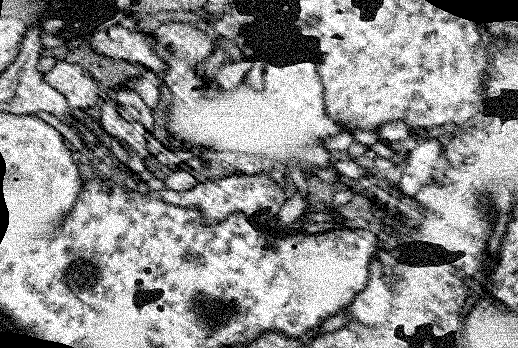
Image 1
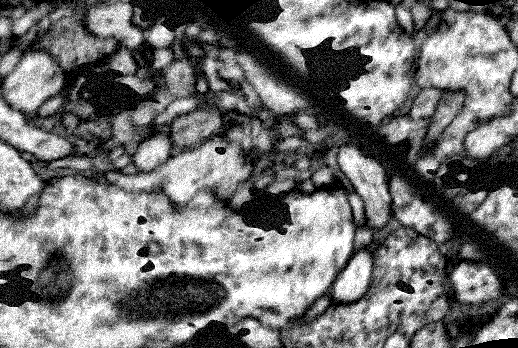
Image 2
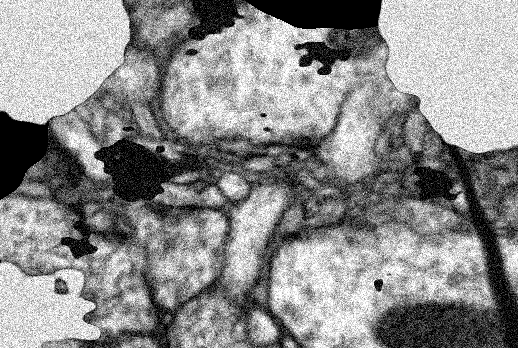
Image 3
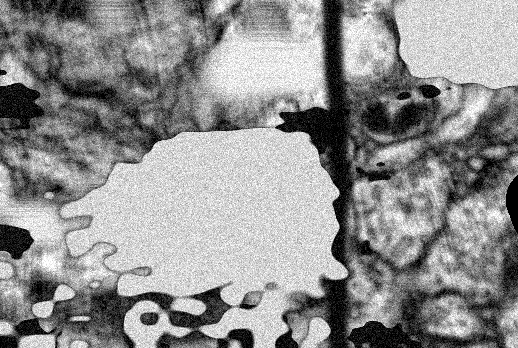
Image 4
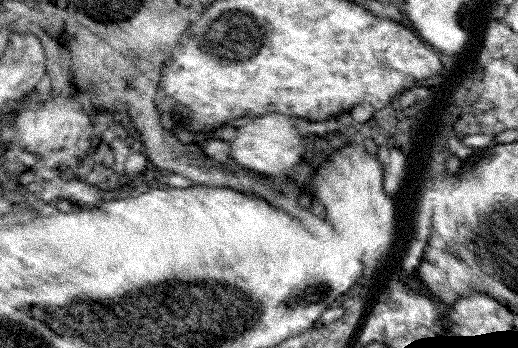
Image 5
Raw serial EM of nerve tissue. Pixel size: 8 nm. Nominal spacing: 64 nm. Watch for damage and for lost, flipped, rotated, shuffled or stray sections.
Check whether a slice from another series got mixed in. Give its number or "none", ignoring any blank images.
none

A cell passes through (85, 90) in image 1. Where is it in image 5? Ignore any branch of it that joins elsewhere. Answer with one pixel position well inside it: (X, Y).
(26, 59)

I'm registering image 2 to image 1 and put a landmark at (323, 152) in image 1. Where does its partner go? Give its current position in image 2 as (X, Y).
(300, 110)

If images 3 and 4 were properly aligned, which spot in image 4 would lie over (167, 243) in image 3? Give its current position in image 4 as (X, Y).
(411, 206)

